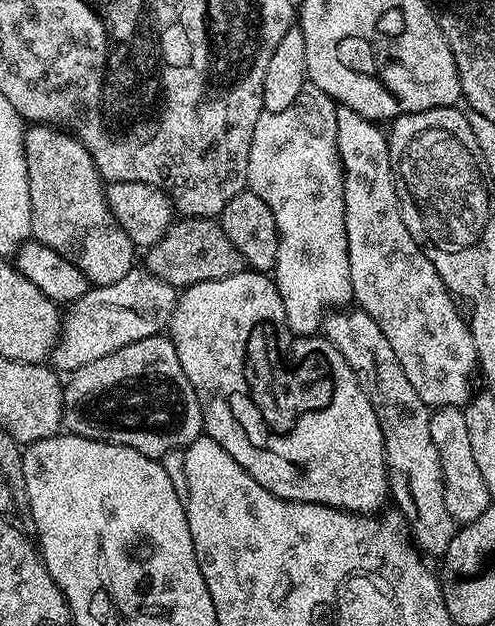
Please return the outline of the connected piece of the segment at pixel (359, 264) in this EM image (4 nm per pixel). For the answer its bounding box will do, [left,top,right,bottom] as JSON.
[337,107,479,409]

